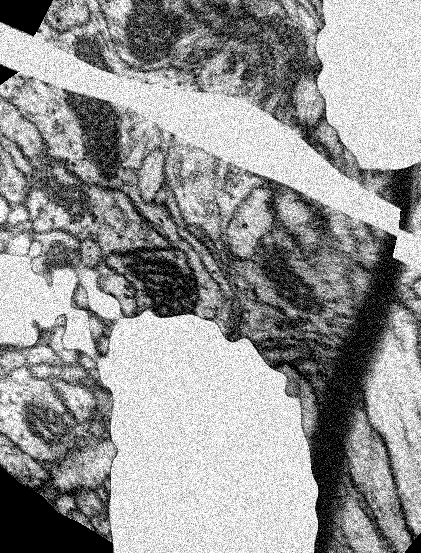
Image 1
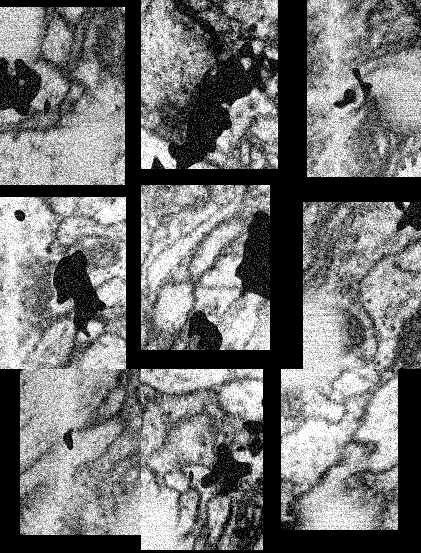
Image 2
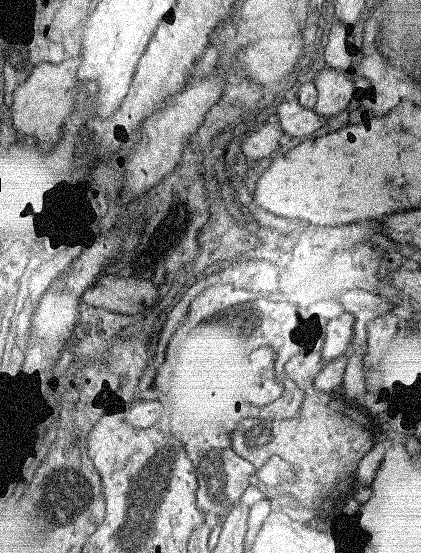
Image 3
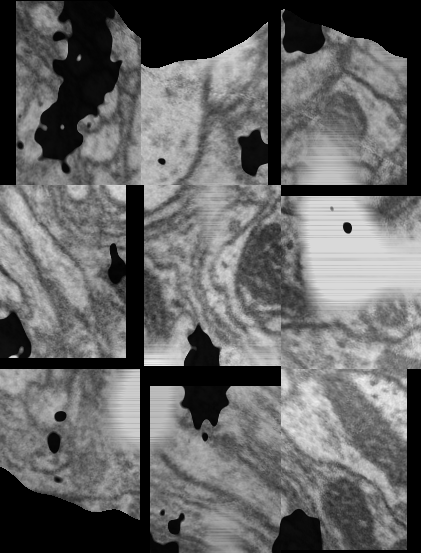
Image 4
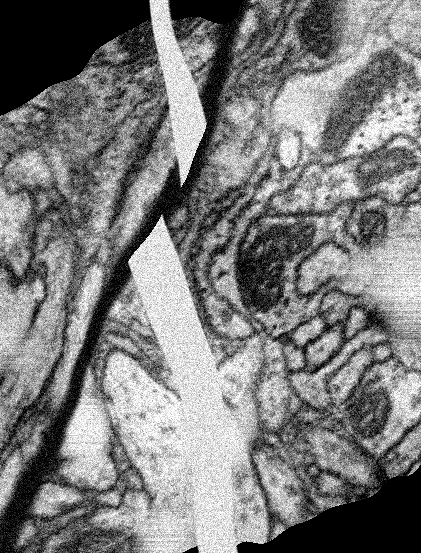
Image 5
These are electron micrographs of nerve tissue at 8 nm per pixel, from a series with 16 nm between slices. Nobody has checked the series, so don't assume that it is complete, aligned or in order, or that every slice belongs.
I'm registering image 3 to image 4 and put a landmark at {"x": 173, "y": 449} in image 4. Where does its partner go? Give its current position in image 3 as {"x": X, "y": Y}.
{"x": 56, "y": 293}

